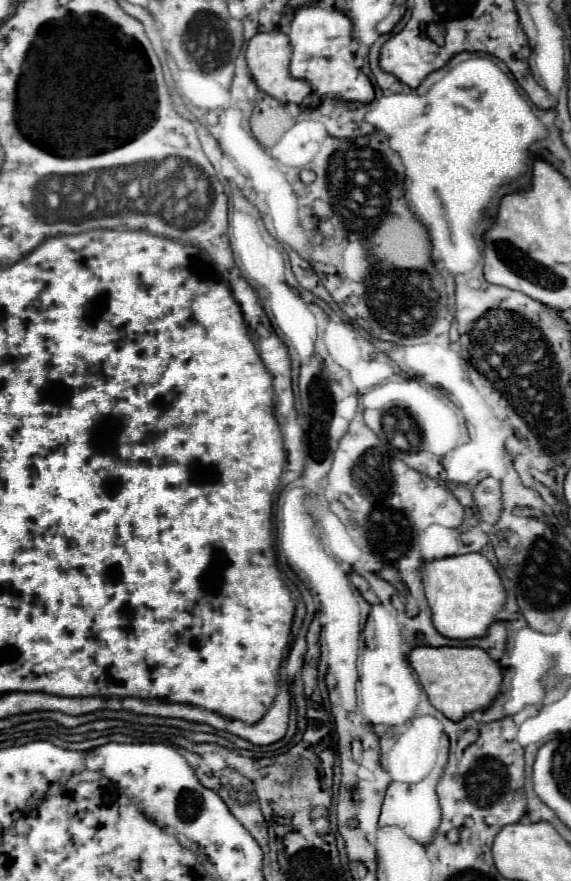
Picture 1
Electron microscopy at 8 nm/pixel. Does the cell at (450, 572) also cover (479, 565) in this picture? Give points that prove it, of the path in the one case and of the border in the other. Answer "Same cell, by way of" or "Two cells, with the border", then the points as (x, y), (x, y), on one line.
Same cell, by way of (465, 571)

